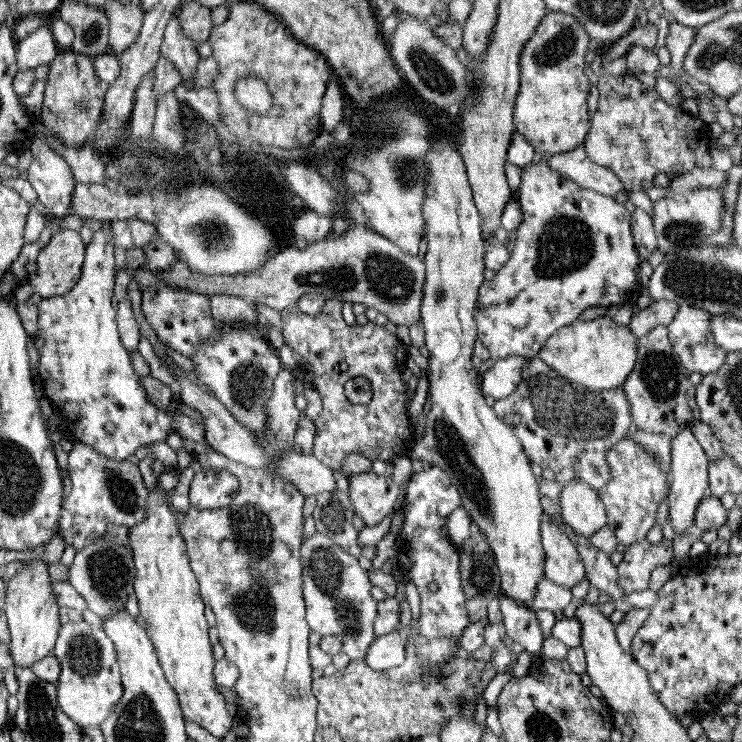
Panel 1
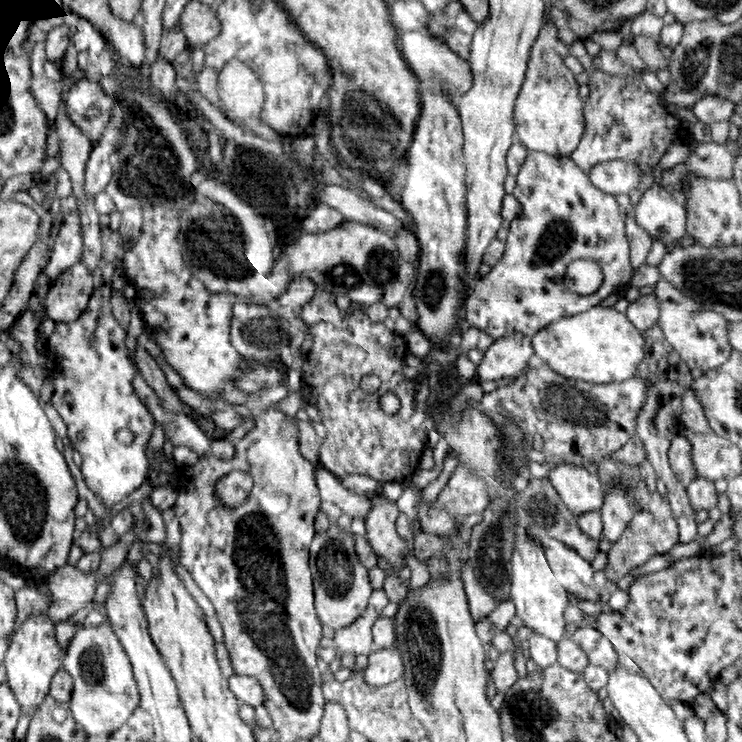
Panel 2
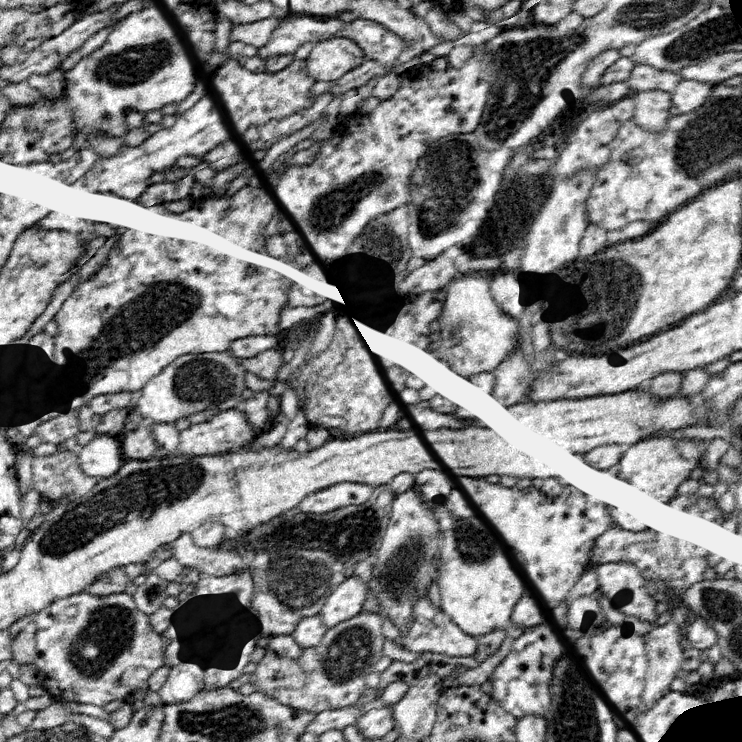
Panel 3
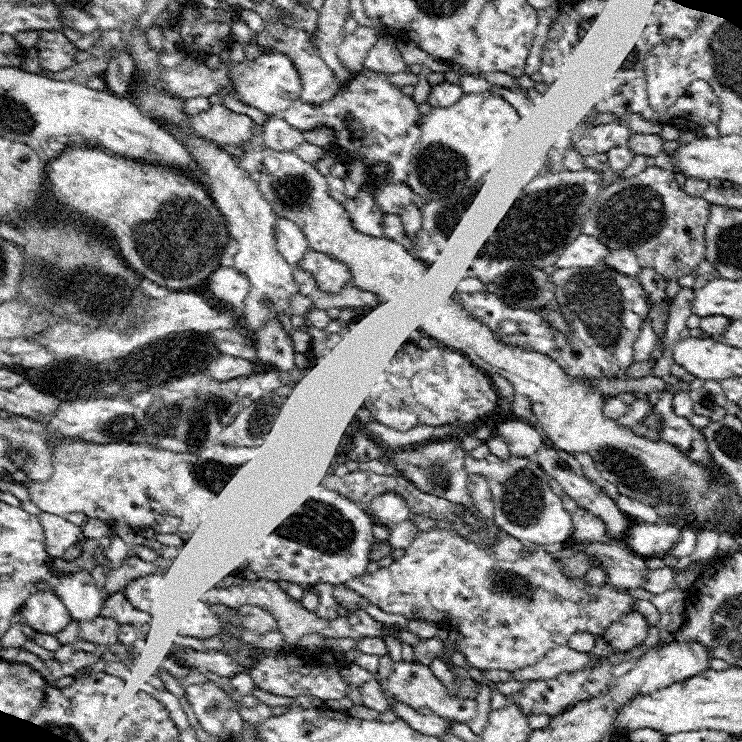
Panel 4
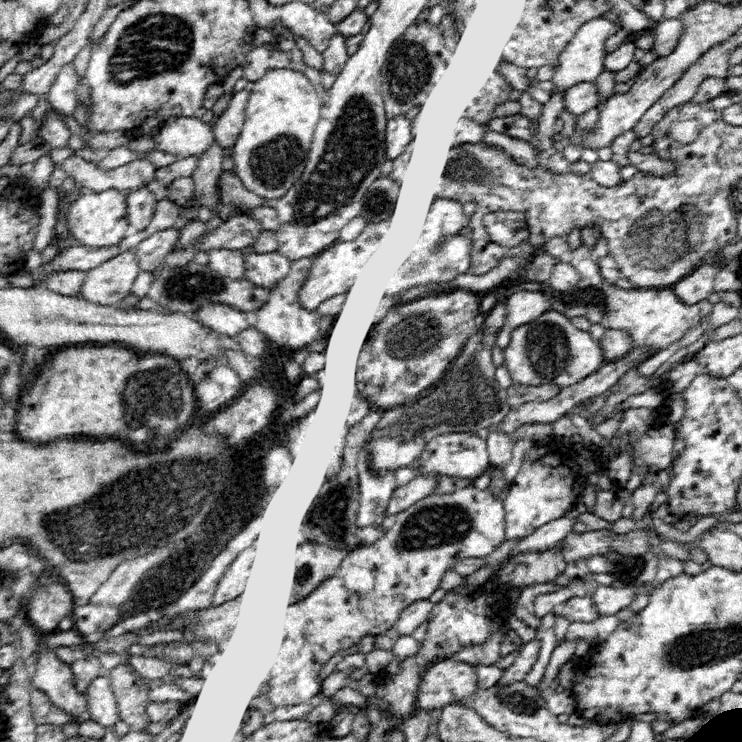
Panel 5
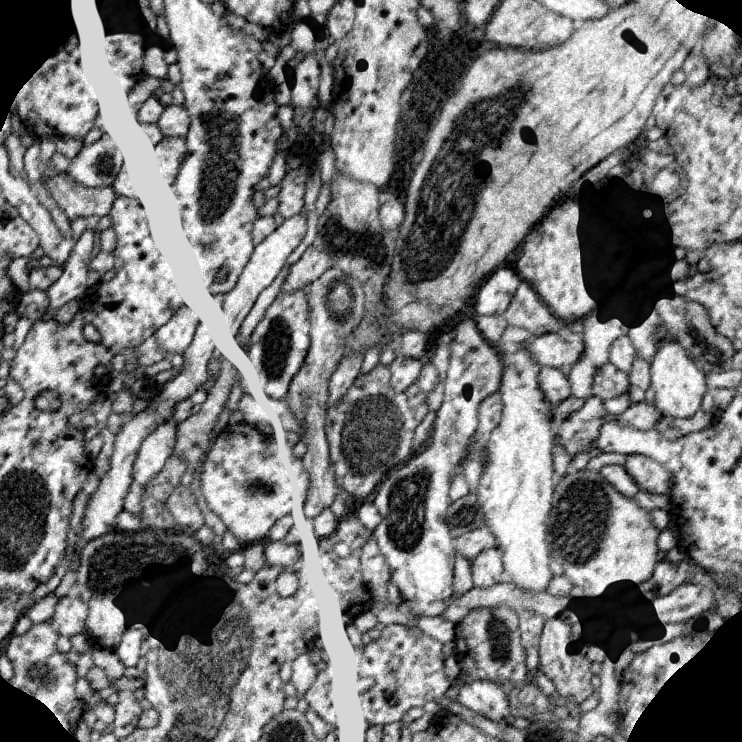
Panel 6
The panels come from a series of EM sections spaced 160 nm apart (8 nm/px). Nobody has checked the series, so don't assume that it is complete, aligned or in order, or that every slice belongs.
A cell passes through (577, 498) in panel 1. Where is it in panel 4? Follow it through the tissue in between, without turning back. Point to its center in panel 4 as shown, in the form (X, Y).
(585, 250)

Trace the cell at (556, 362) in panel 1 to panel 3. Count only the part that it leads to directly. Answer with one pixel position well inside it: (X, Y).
(479, 587)

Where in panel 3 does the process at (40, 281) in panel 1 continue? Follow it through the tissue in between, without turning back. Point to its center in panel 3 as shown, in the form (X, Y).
(331, 58)

